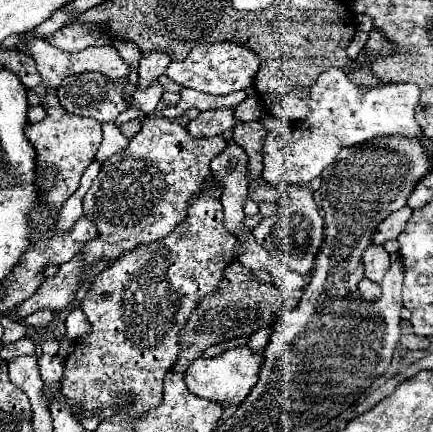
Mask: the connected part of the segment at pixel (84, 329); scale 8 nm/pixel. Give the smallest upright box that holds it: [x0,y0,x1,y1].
[66,310,90,340]

